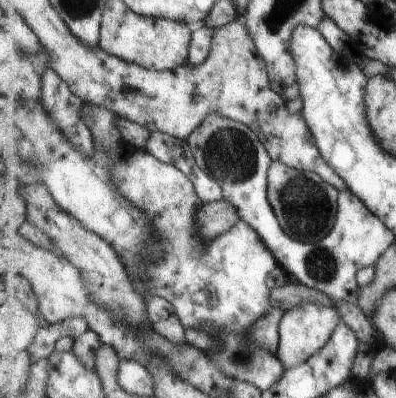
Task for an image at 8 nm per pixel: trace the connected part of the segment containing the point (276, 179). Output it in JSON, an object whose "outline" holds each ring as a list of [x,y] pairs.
{"outline":[[[275,161],[269,176],[269,195],[284,230],[295,239],[306,242],[324,240],[337,225],[341,191],[316,172],[295,169],[285,162]]]}

